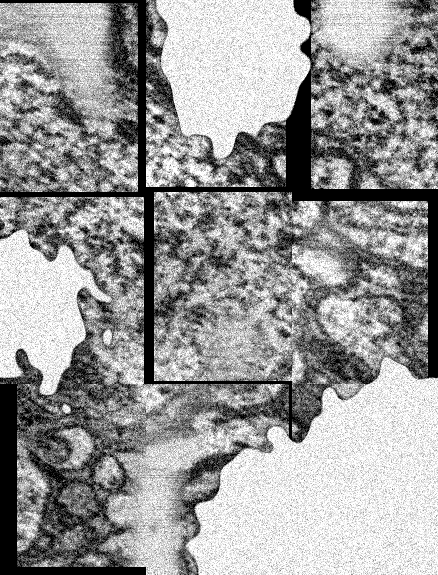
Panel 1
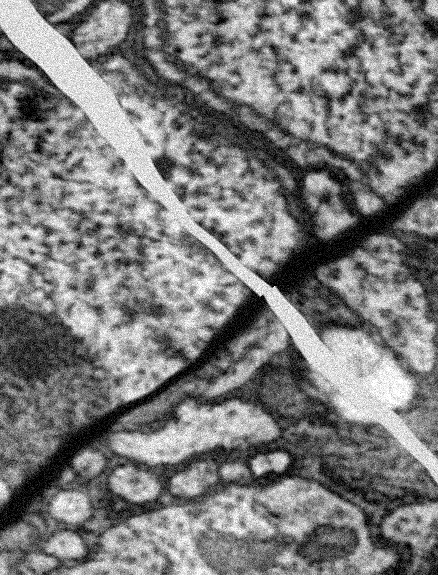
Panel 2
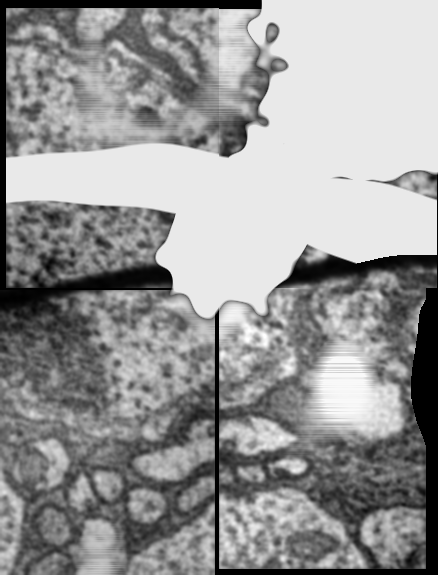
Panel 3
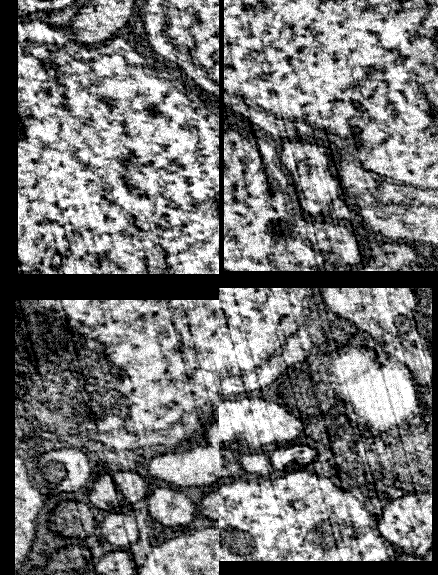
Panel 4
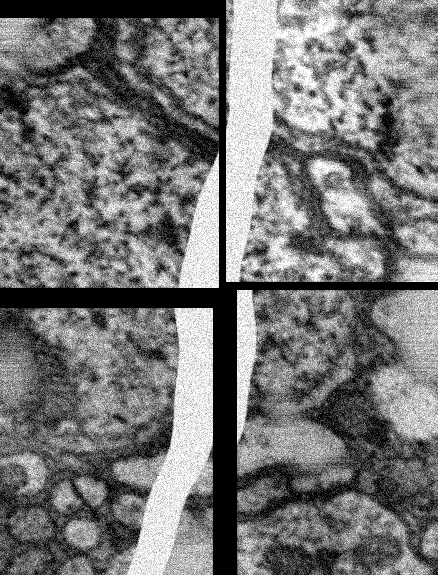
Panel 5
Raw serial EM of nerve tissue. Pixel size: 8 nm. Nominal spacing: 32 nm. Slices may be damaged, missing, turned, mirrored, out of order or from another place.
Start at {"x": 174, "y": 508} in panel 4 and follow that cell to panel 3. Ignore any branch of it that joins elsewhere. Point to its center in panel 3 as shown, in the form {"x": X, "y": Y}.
{"x": 144, "y": 504}

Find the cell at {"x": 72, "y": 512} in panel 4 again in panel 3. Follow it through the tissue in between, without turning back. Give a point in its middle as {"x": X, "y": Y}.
{"x": 54, "y": 528}

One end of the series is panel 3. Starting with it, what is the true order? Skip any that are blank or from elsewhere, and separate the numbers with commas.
3, 1, 4, 5, 2

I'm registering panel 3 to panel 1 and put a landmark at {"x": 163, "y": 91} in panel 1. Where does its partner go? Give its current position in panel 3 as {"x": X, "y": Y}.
{"x": 180, "y": 81}

